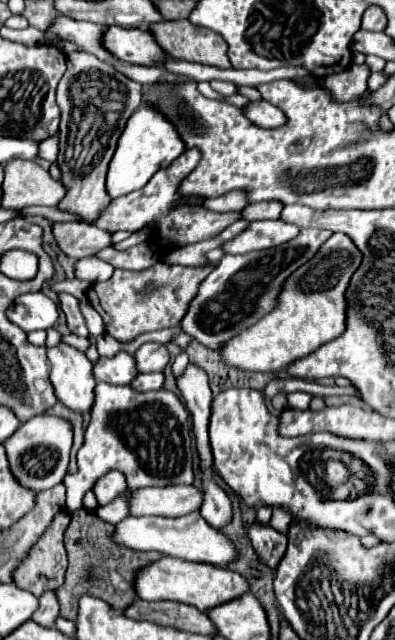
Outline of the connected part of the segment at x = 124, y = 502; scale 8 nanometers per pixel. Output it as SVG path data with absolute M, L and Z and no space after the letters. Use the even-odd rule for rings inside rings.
M130 490L122 492L114 502L110 502L110 504L106 504L106 506L98 506L98 508L96 508L96 514L98 514L104 522L118 524L118 522L122 522L124 518L130 516L128 498L130 498Z

